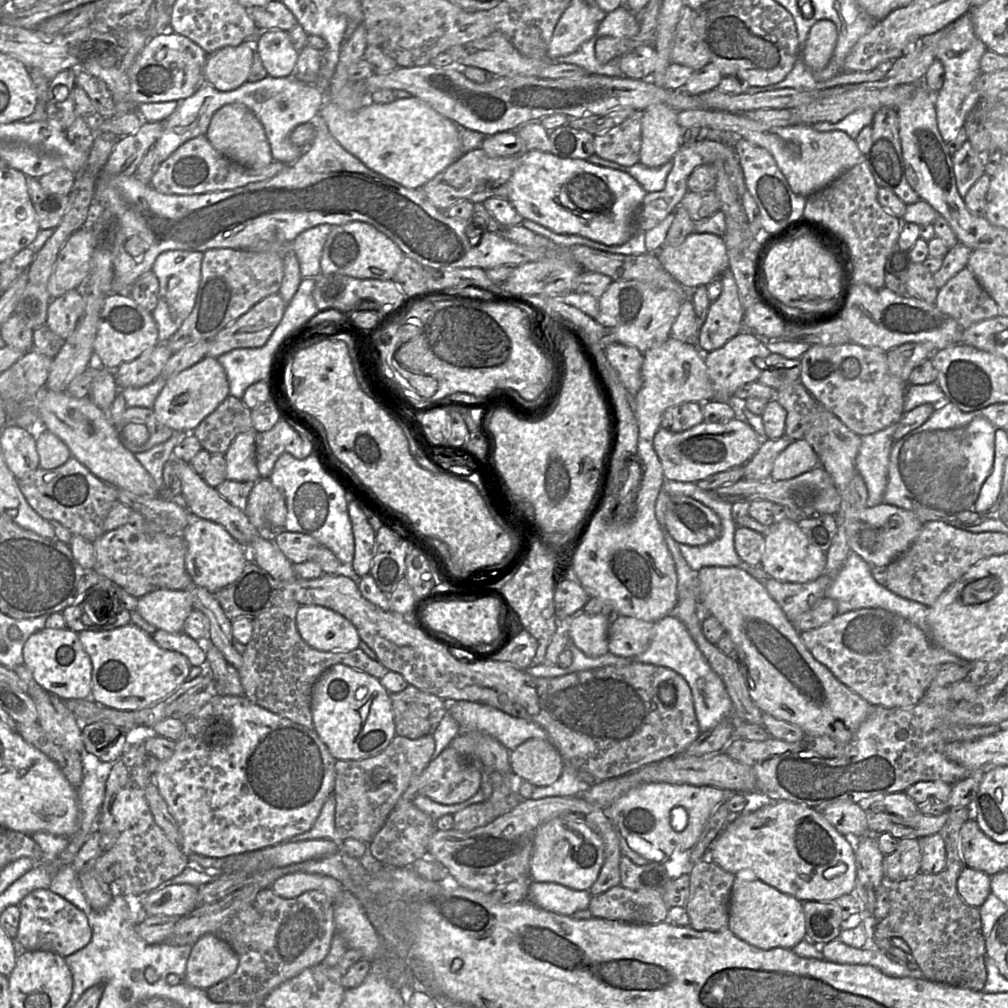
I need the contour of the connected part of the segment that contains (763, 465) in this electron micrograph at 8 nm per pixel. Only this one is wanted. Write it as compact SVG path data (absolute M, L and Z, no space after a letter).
M785 435L779 439L763 440L757 453L744 465L743 479L763 480L770 477L775 459L793 441Z

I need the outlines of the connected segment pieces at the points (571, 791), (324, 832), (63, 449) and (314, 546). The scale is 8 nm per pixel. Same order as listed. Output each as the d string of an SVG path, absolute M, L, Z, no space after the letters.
M564 763L560 778L553 784L534 787L531 798L540 800L546 797L577 796L590 786L578 777L579 771L570 764Z
M332 794L325 801L313 826L307 832L288 839L287 842L327 839L332 840L340 851L340 848L343 848L343 840L335 829L335 807L336 799Z
M42 428L36 436L36 448L41 469L55 469L72 457L67 445L45 428Z
M284 529L275 534L273 542L293 564L312 560L317 554L317 549L323 546L309 535Z

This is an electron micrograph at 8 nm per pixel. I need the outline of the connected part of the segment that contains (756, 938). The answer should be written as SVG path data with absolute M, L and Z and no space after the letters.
M741 872L735 875L731 889L728 929L741 940L760 949L791 949L801 942L806 935L803 902L758 878L749 876L748 880L741 878L742 875Z

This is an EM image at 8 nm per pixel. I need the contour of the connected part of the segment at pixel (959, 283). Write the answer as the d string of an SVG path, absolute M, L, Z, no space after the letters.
M967 267L938 290L934 305L951 316L962 329L1000 315L996 302Z

